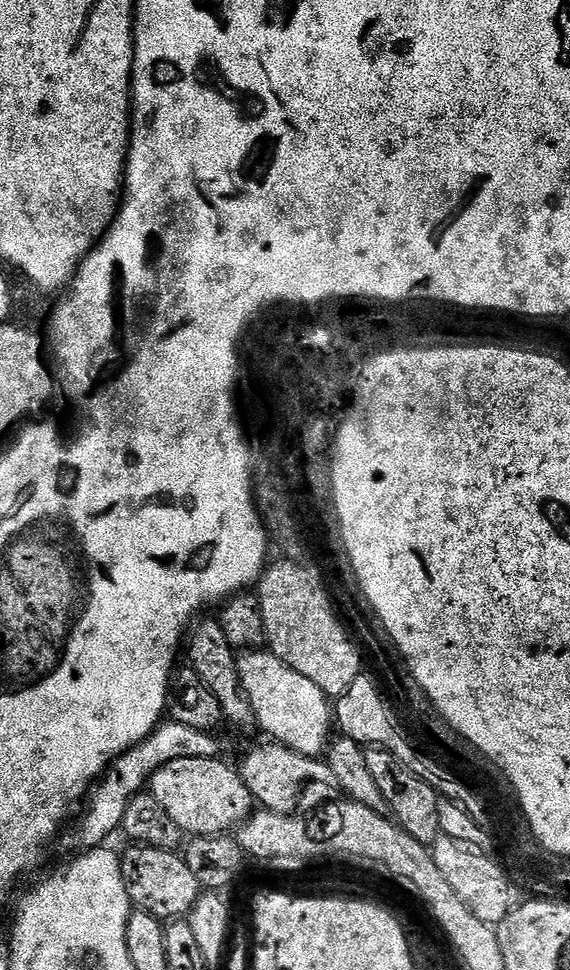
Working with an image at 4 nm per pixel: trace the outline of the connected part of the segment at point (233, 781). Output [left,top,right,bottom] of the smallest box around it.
[150,758,254,837]

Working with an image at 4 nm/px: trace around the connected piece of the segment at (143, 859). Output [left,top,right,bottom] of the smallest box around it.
[120,846,202,922]

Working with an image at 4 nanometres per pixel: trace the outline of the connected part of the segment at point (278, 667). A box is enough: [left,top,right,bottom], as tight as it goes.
[238,650,334,757]

